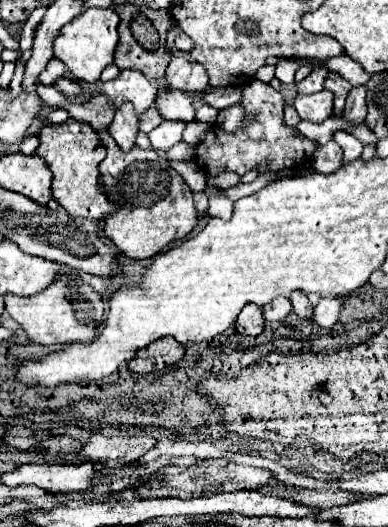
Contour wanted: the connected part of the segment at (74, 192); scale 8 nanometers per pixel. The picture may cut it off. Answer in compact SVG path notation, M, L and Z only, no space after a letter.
M66 120L64 124L48 124L38 134L40 146L36 148L36 156L40 156L52 170L52 196L56 202L70 214L80 218L102 220L108 212L114 212L114 204L104 198L98 186L98 164L104 160L106 150L100 144L92 126L80 120Z

